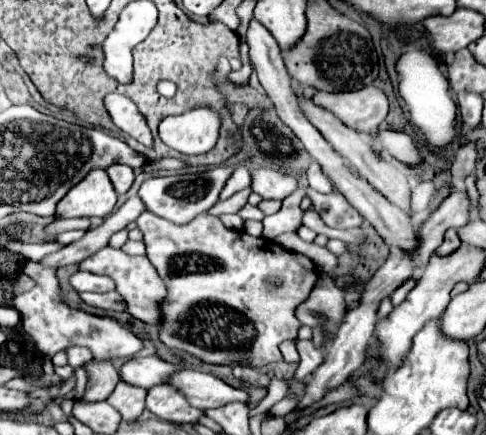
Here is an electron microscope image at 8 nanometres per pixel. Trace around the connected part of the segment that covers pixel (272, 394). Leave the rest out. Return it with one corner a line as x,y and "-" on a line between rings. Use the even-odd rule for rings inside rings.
273,378
271,384
267,386
265,398
257,404
256,408
249,412
249,418
267,412
275,402
279,402
281,398
285,398
285,396
291,392
291,386
289,386
289,384
291,384
289,380
277,380
277,378

